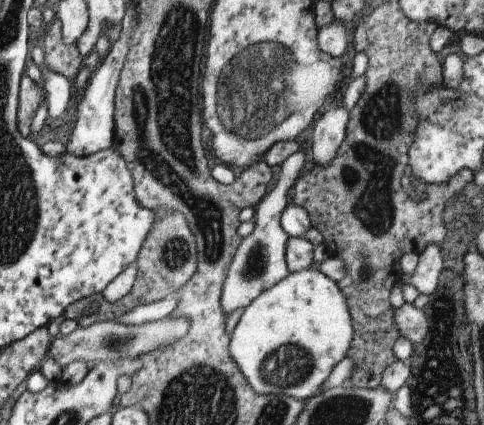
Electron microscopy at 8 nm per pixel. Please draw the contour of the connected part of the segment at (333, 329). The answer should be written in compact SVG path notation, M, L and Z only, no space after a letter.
M314 265L288 272L286 278L279 279L270 290L262 292L246 306L230 336L229 351L256 394L279 394L304 401L321 392L322 384L334 366L348 354L352 338L354 327L344 294L337 283Z

